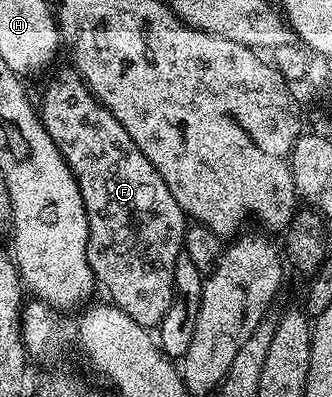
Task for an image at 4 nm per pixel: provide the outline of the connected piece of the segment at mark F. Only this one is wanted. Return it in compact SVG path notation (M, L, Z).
M75 68L60 69L44 85L38 112L50 139L64 156L74 179L80 188L82 203L88 216L88 262L92 276L104 284L111 304L118 306L134 323L144 329L155 330L162 323L166 311L170 311L174 287L174 263L184 247L186 218L178 207L170 187L162 183L162 175L142 155L142 151L130 139L126 127L110 115L110 111L88 89L88 85Z

